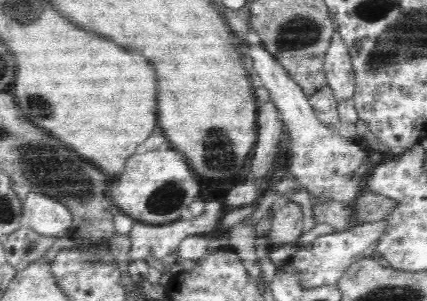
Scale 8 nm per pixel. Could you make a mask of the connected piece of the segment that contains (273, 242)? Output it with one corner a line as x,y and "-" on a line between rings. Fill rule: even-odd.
289,202
273,216
272,229
267,235
270,247
296,243
304,231
301,205

